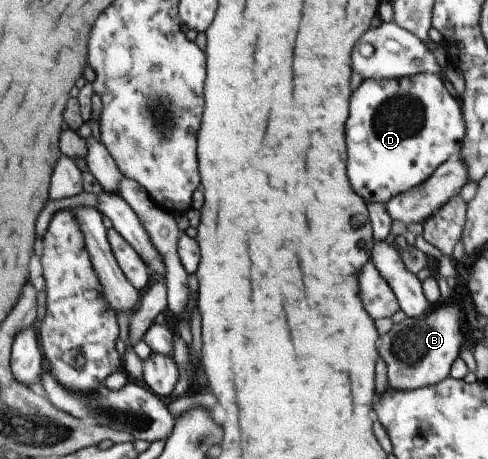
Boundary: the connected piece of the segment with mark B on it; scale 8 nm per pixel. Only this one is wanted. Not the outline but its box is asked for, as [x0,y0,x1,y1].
[377,297,468,390]

